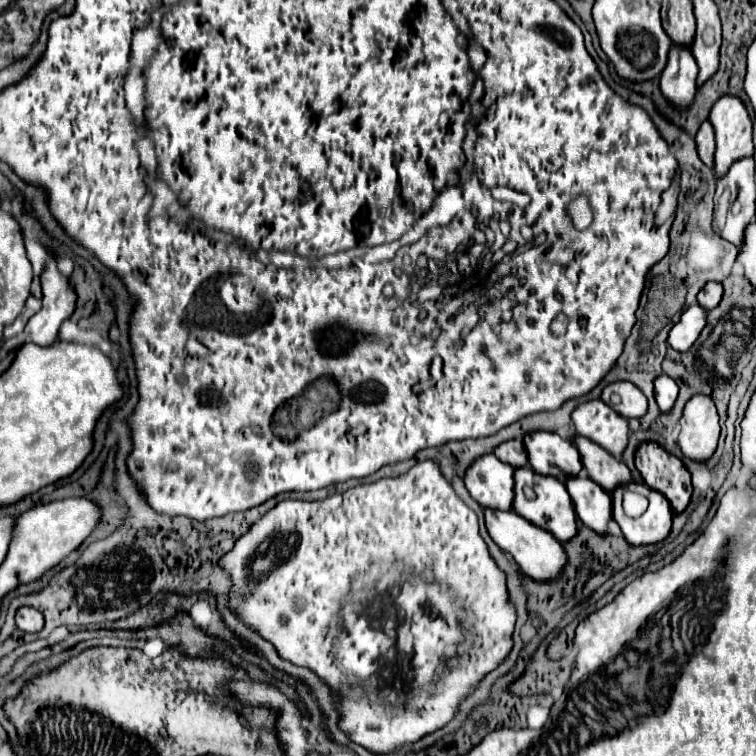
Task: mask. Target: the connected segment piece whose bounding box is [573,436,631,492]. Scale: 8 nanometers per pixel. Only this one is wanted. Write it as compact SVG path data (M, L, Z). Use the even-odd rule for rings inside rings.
M573 436L573 444L577 446L577 450L581 454L581 464L587 470L587 476L591 480L595 480L603 490L611 492L615 488L615 484L621 486L631 480L629 468L621 460L617 460L615 456L605 452L593 440Z

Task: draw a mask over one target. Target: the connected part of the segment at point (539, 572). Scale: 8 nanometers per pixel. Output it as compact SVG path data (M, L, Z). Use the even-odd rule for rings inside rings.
M483 508L483 514L489 536L495 540L495 544L501 550L509 552L517 560L519 568L527 576L535 580L555 580L559 576L559 570L563 568L567 558L565 558L565 550L561 548L561 542L555 540L553 534L549 534L543 528L537 528L535 524L527 522L515 512L491 512L491 508Z

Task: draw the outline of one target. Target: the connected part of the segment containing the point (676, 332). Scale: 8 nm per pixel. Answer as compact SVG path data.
M691 306L683 312L681 320L671 328L669 332L669 338L667 338L667 344L673 348L673 350L679 350L679 352L687 352L693 342L697 340L697 336L701 334L705 326L705 310L701 306Z

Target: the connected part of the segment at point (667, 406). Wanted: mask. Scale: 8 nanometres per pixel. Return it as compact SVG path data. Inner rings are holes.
M661 374L655 378L655 398L657 398L657 404L661 408L661 412L667 412L673 408L675 400L677 400L677 384L675 380L671 380L667 374Z

